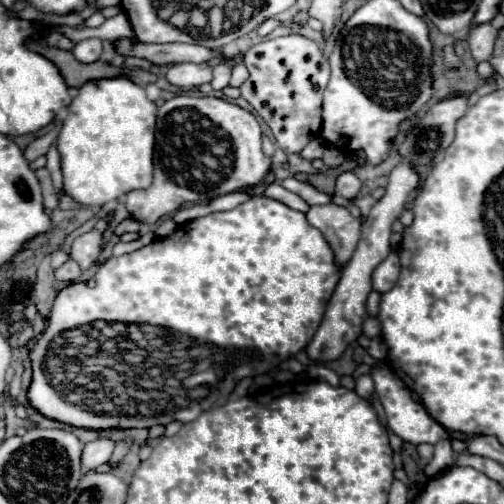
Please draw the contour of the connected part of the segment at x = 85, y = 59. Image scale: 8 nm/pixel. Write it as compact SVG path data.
M85 39L73 47L73 55L81 63L93 63L101 57L101 39Z

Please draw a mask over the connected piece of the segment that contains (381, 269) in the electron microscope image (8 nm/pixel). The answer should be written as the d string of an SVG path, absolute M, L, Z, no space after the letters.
M391 251L389 257L385 261L381 261L373 271L373 289L379 291L379 293L389 291L397 283L399 271L401 271L399 257L397 257L395 251Z

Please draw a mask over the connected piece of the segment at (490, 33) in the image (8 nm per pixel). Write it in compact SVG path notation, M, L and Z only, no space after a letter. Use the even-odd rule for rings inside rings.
M481 25L471 29L469 33L469 49L473 53L473 57L481 63L481 61L489 61L493 51L495 51L495 43L497 43L499 31L493 25Z

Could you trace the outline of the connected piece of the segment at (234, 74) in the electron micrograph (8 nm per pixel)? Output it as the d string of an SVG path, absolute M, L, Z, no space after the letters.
M237 63L231 69L231 87L241 87L241 83L247 81L247 75L249 75L249 71L247 71L245 63Z

